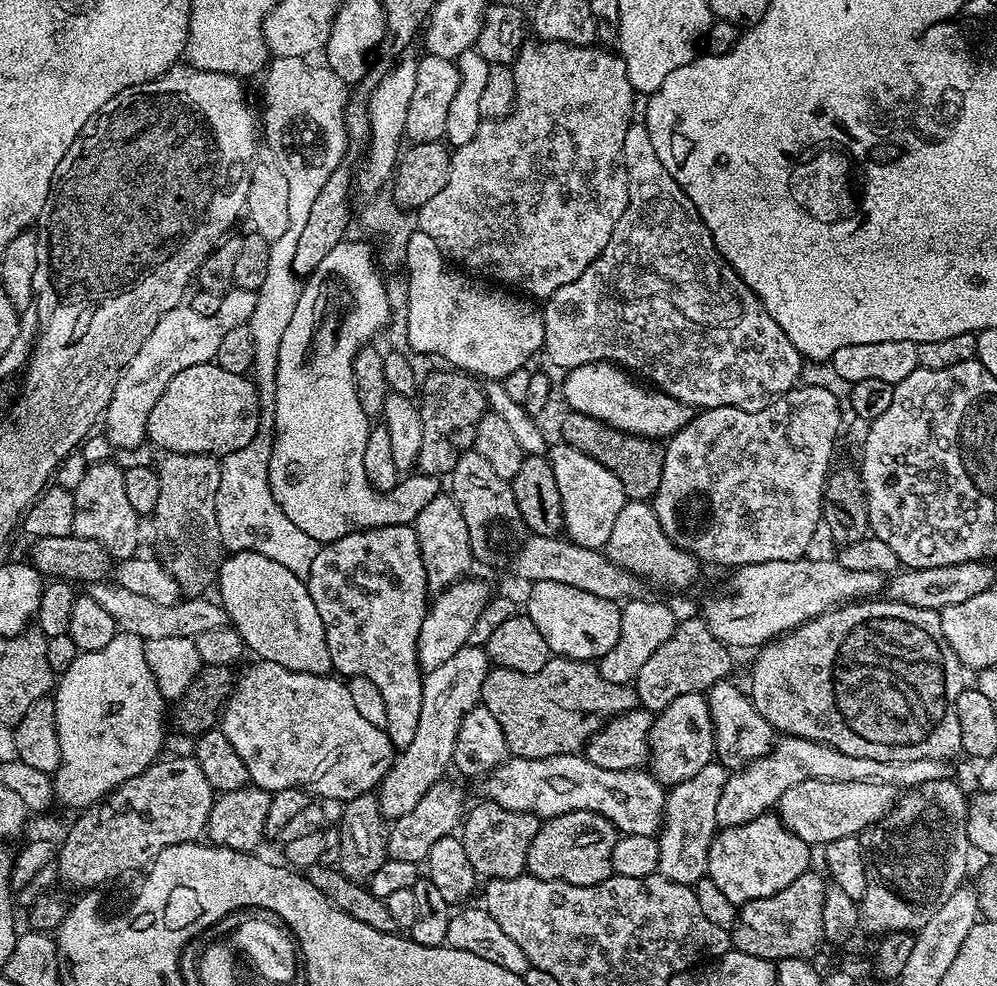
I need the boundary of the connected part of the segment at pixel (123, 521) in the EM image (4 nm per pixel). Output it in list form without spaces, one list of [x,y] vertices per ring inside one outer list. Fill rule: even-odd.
[[[115,461],[91,463],[80,486],[73,491],[76,502],[73,535],[96,540],[113,559],[119,561],[137,555],[142,524],[137,512],[131,509],[123,489],[123,477],[124,471]]]

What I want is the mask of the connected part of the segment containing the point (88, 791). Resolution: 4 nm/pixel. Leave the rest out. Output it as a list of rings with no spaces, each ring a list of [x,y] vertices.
[[[117,631],[114,638],[110,638],[109,644],[102,646],[102,650],[90,650],[81,652],[70,662],[70,670],[66,670],[59,677],[54,688],[54,699],[56,701],[56,733],[58,734],[58,746],[60,747],[60,765],[54,773],[54,796],[68,808],[83,810],[97,804],[104,797],[108,796],[115,788],[122,786],[130,778],[142,774],[150,765],[161,759],[164,748],[164,724],[166,728],[166,701],[158,688],[158,682],[154,682],[154,674],[150,674],[150,666],[146,666],[145,640],[138,634]]]

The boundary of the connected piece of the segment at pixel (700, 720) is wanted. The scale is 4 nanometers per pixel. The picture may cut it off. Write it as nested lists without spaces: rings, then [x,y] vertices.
[[[691,692],[682,694],[682,698],[674,698],[674,702],[670,702],[668,708],[663,708],[652,721],[646,752],[650,757],[652,775],[665,786],[681,784],[686,782],[686,778],[694,778],[694,774],[698,774],[698,770],[702,770],[702,766],[713,763],[715,750],[716,731],[712,729],[712,715],[705,693]]]

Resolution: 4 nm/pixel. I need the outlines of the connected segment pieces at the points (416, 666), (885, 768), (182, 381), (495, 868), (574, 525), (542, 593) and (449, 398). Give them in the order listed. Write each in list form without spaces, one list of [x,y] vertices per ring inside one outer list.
[[[377,524],[323,545],[310,565],[306,583],[326,630],[333,669],[344,678],[370,678],[386,702],[386,731],[393,748],[410,746],[418,731],[424,689],[418,634],[430,607],[415,527]]]
[[[784,736],[775,741],[774,747],[768,755],[745,768],[733,771],[728,777],[726,786],[722,790],[722,798],[718,798],[718,814],[716,822],[720,828],[733,828],[739,824],[750,822],[756,816],[765,815],[775,809],[780,803],[780,796],[790,790],[790,786],[798,786],[798,782],[807,780],[833,780],[834,782],[868,782],[870,784],[891,784],[900,790],[915,788],[918,784],[925,784],[931,780],[949,779],[949,765],[943,760],[922,758],[918,762],[874,762],[874,758],[854,758],[850,754],[842,754],[830,745],[817,740],[807,740],[801,736]]]
[[[215,362],[186,366],[182,374],[174,374],[174,378],[170,378],[170,386],[162,390],[162,398],[154,402],[154,410],[150,410],[147,439],[164,448],[165,453],[197,452],[217,458],[229,456],[234,450],[242,450],[242,446],[258,434],[262,415],[260,396],[261,389],[247,375],[230,374],[230,370],[222,370],[222,366]]]
[[[487,798],[481,801],[481,804],[467,809],[462,821],[462,839],[470,857],[470,866],[474,866],[477,877],[485,881],[525,875],[526,854],[530,850],[530,842],[534,842],[534,834],[538,834],[541,817],[535,812],[506,810]]]
[[[563,442],[551,445],[550,459],[554,478],[558,478],[558,494],[562,494],[562,514],[567,539],[578,546],[603,549],[626,502],[618,474],[602,466],[602,462],[590,458],[590,454],[582,454],[582,450],[576,450],[574,446]]]
[[[535,581],[528,592],[526,614],[538,626],[546,646],[553,654],[571,660],[599,661],[618,642],[618,632],[622,630],[621,605],[614,600],[598,598],[598,594],[588,594],[574,586],[562,586],[562,582]]]
[[[444,370],[448,372],[432,372],[423,377],[422,387],[418,392],[418,407],[422,414],[422,450],[418,450],[416,468],[425,472],[428,478],[444,478],[458,466],[458,458],[464,452],[473,451],[476,442],[476,427],[486,414],[488,399],[484,396],[484,389],[477,377],[459,370]]]

